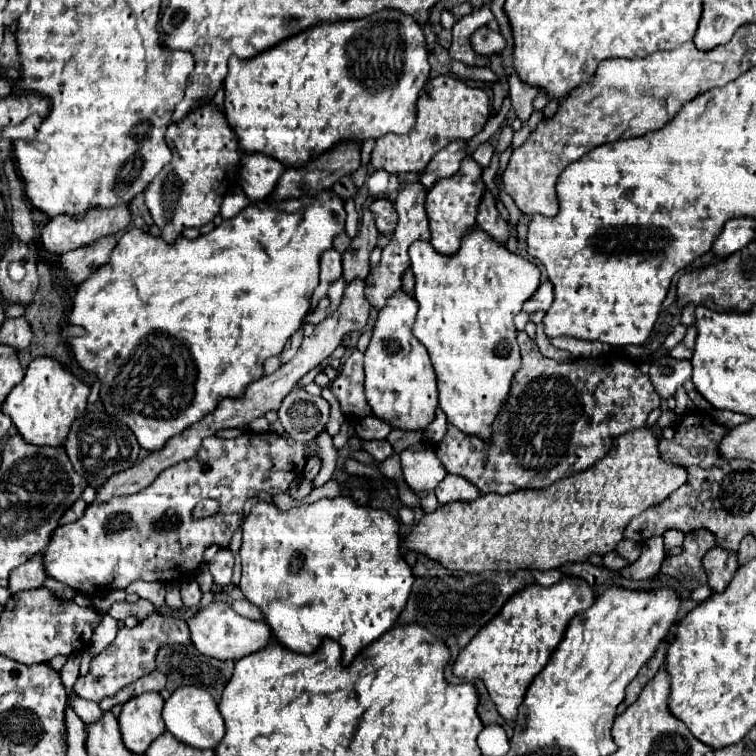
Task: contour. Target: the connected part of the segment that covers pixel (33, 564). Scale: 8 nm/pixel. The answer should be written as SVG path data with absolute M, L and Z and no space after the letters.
M37 553L27 563L13 569L11 579L9 579L9 591L19 593L25 589L37 589L43 585L45 577L47 577L47 573L43 569L43 555Z

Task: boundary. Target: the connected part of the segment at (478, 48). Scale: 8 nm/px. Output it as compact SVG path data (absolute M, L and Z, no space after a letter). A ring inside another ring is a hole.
M481 27L471 35L471 47L475 53L489 57L495 53L501 53L501 49L505 47L505 39L497 31Z

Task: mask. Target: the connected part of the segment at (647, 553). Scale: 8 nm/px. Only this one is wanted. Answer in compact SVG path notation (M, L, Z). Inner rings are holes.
M651 537L647 543L649 547L643 547L641 557L623 571L613 571L613 577L623 575L627 579L649 579L657 575L663 561L663 537Z

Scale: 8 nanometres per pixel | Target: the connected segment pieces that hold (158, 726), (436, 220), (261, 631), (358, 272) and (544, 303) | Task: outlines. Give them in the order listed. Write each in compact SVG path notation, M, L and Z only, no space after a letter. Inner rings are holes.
M145 693L133 697L121 707L117 717L123 745L137 755L143 755L155 737L165 733L165 723L161 717L163 697L159 693Z
M465 157L455 175L451 175L449 179L437 181L437 185L427 193L425 209L427 209L427 217L429 217L431 245L435 247L437 253L455 255L461 247L463 235L475 227L477 207L485 193L485 183L481 179L481 171L483 171L483 167L479 163L475 163L471 157Z
M213 601L207 607L199 609L195 617L187 619L187 623L191 629L191 641L195 643L197 651L221 661L239 661L249 653L261 651L271 641L271 629L265 625L265 621L253 621L237 615L229 603Z
M369 205L363 207L363 217L361 217L361 229L357 237L351 241L347 251L343 253L343 277L345 281L353 281L353 277L365 279L369 275L369 255L373 247L377 245L377 227L371 217L371 211L367 209Z
M545 281L539 285L537 293L523 305L523 311L535 313L535 311L547 311L553 303L553 285L551 281Z

